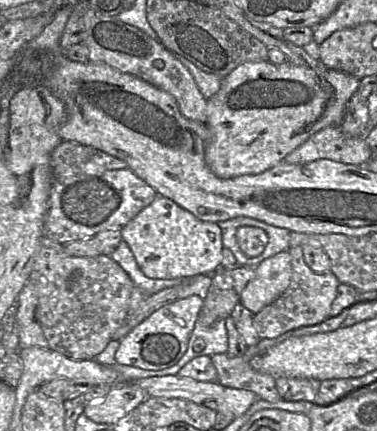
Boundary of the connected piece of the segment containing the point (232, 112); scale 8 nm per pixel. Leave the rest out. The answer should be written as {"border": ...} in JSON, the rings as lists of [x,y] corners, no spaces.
{"border":[[[245,61],[223,78],[219,91],[207,99],[209,140],[205,162],[221,179],[262,173],[280,163],[289,153],[323,128],[341,127],[346,105],[357,93],[360,79],[348,73],[328,69],[322,79],[310,69],[291,63],[275,65],[269,61]]]}

